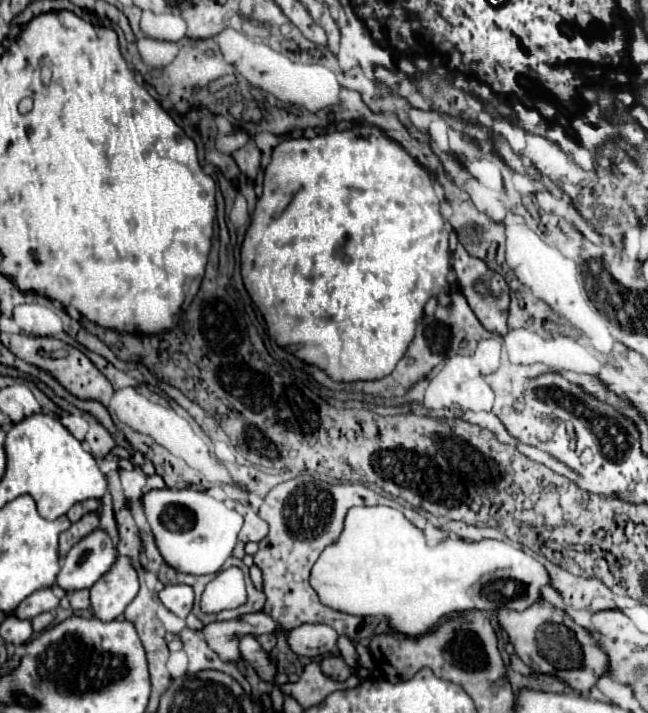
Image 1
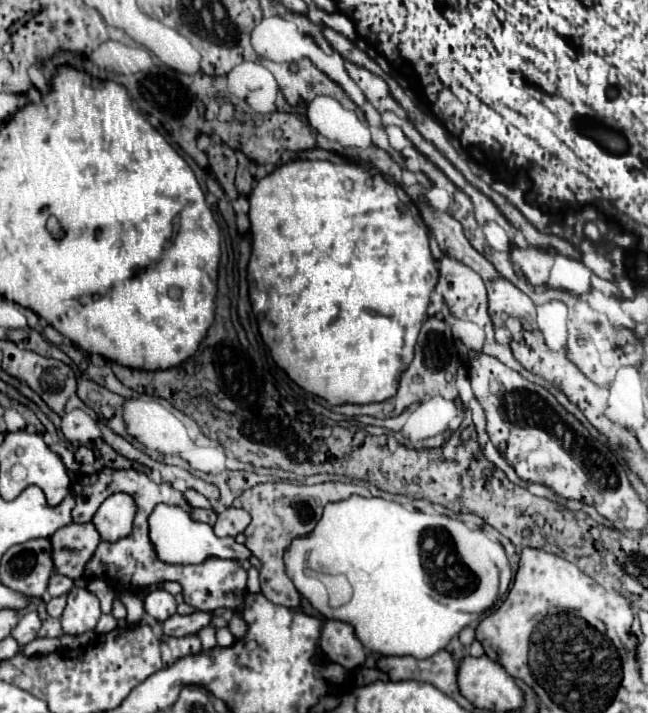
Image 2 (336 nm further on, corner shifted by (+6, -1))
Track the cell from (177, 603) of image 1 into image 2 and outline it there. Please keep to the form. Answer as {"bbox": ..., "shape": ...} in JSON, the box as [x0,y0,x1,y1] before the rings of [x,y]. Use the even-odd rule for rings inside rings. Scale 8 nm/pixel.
{"bbox":[145,589,177,621],"shape":[[[155,589],[145,597],[145,611],[147,615],[155,617],[157,621],[167,621],[171,615],[177,613],[175,597],[165,589]]]}

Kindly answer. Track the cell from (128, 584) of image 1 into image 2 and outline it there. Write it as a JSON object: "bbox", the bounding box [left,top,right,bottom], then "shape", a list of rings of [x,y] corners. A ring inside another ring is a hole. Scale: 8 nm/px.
{"bbox":[61,587,101,635],"shape":[[[73,587],[69,591],[67,607],[61,615],[63,633],[81,635],[85,631],[93,631],[101,617],[99,599],[87,587]]]}

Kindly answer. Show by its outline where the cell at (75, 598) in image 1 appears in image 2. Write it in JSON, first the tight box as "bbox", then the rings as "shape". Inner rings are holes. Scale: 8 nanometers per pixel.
{"bbox":[47,595,67,617],"shape":[[[61,595],[61,597],[55,597],[47,603],[47,613],[51,617],[61,617],[63,615],[63,609],[67,605],[67,595]]]}

